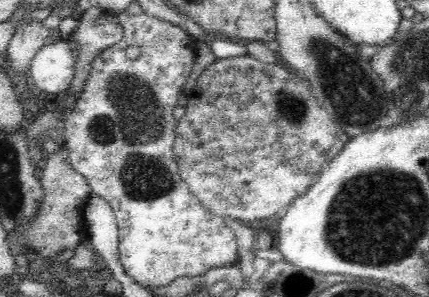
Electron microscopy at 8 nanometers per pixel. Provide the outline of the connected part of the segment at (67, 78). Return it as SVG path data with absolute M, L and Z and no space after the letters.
M61 37L53 44L44 44L32 58L30 75L38 90L56 95L71 87L76 61L68 43Z

